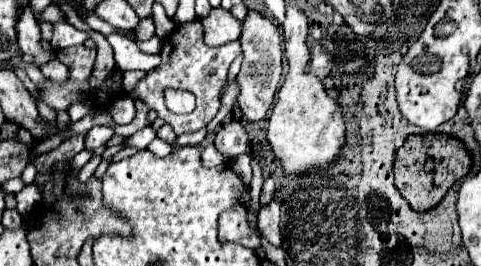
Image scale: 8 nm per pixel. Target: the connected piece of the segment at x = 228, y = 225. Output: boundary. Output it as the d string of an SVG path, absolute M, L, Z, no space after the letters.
M234 207L234 209L228 209L220 215L218 237L222 243L240 243L240 245L246 245L248 249L260 247L260 237L248 225L244 207Z

